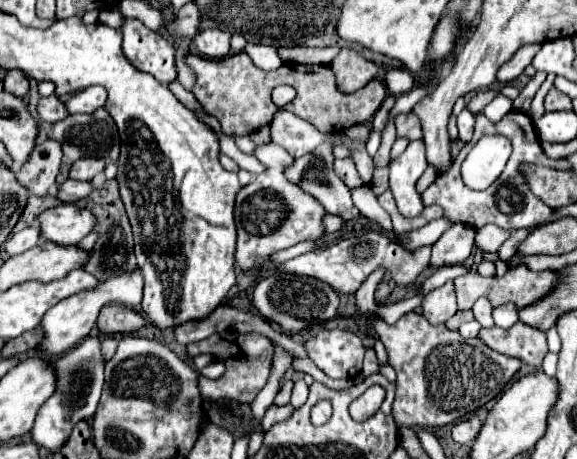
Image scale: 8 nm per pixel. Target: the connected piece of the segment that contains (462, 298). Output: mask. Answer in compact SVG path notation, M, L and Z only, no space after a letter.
M523 263L509 267L503 277L483 277L479 273L469 273L455 279L457 303L459 303L459 309L471 309L479 297L487 297L493 307L513 301L519 309L523 309L525 305L533 305L533 301L541 301L541 297L547 297L553 291L553 285L557 285L557 277L559 277L559 271L551 271L551 269L531 271Z

